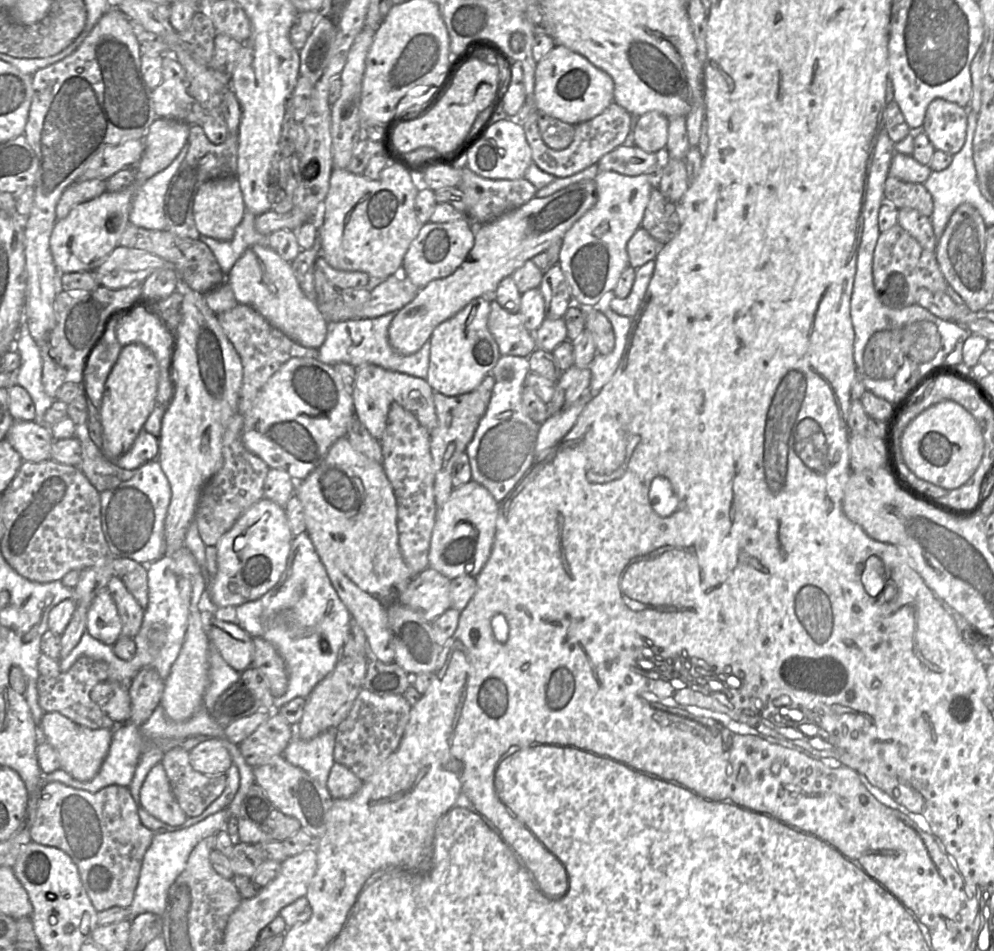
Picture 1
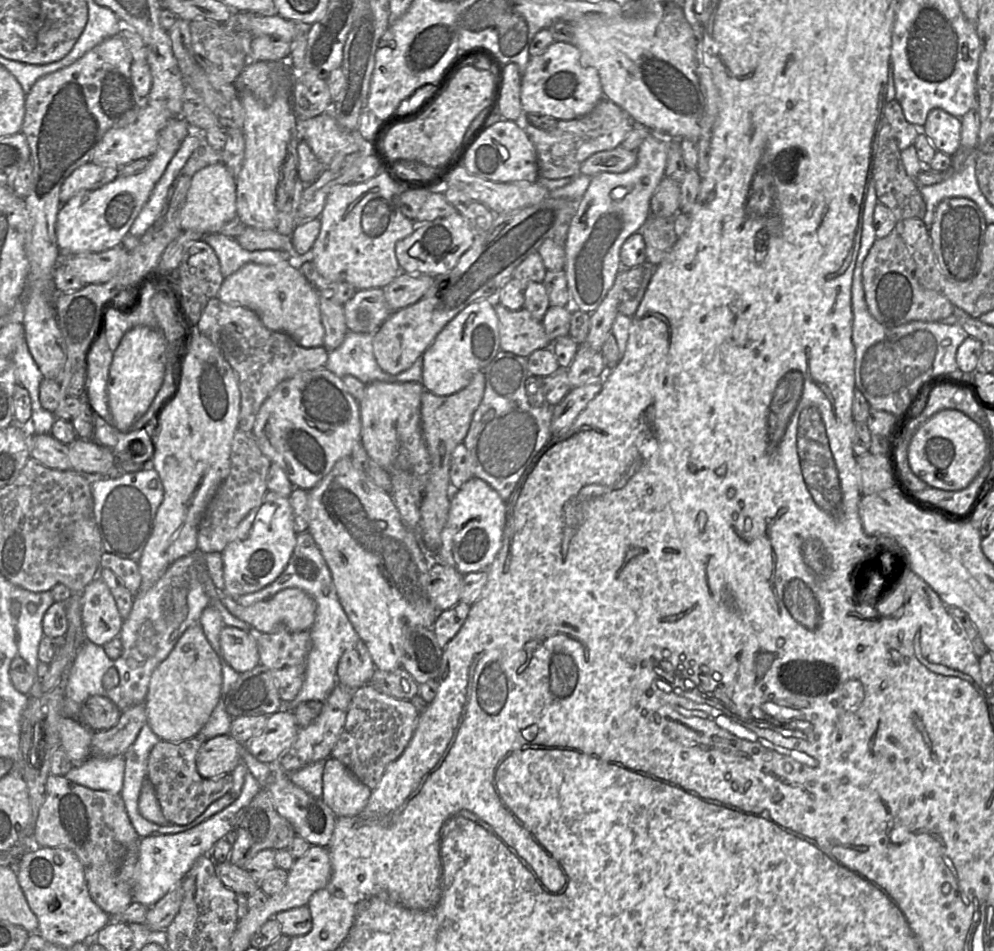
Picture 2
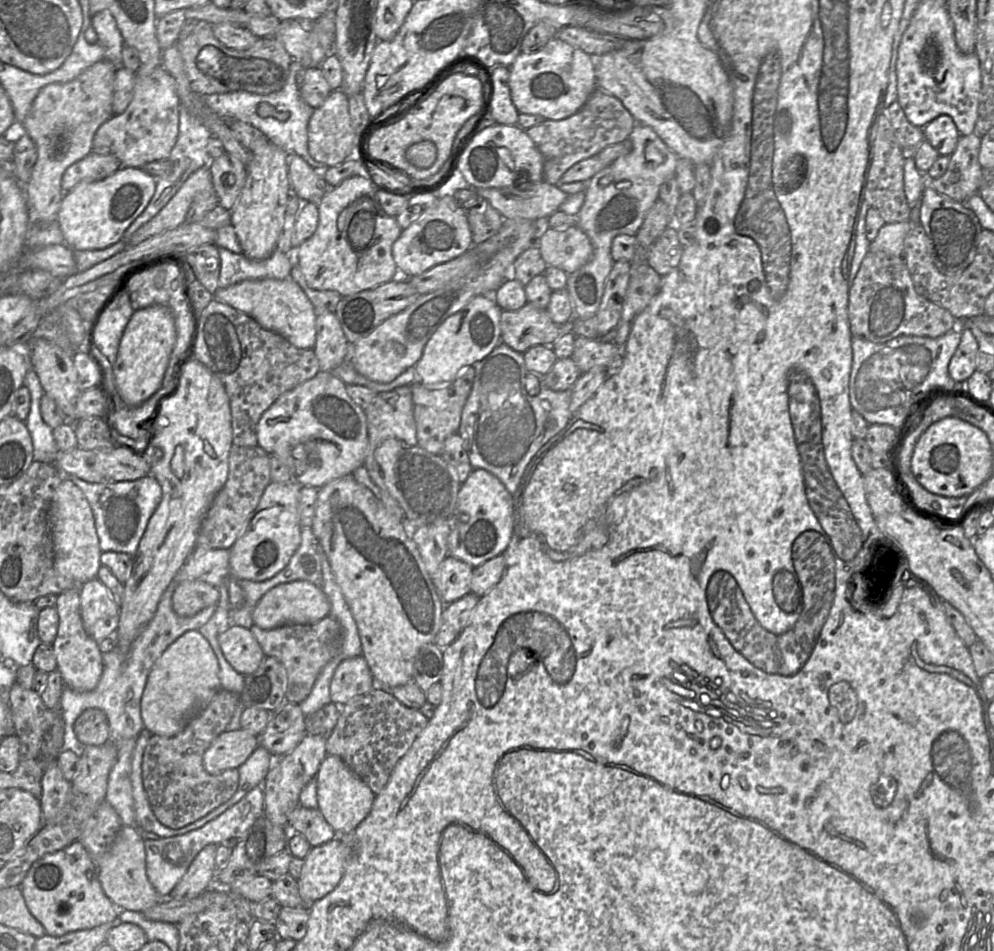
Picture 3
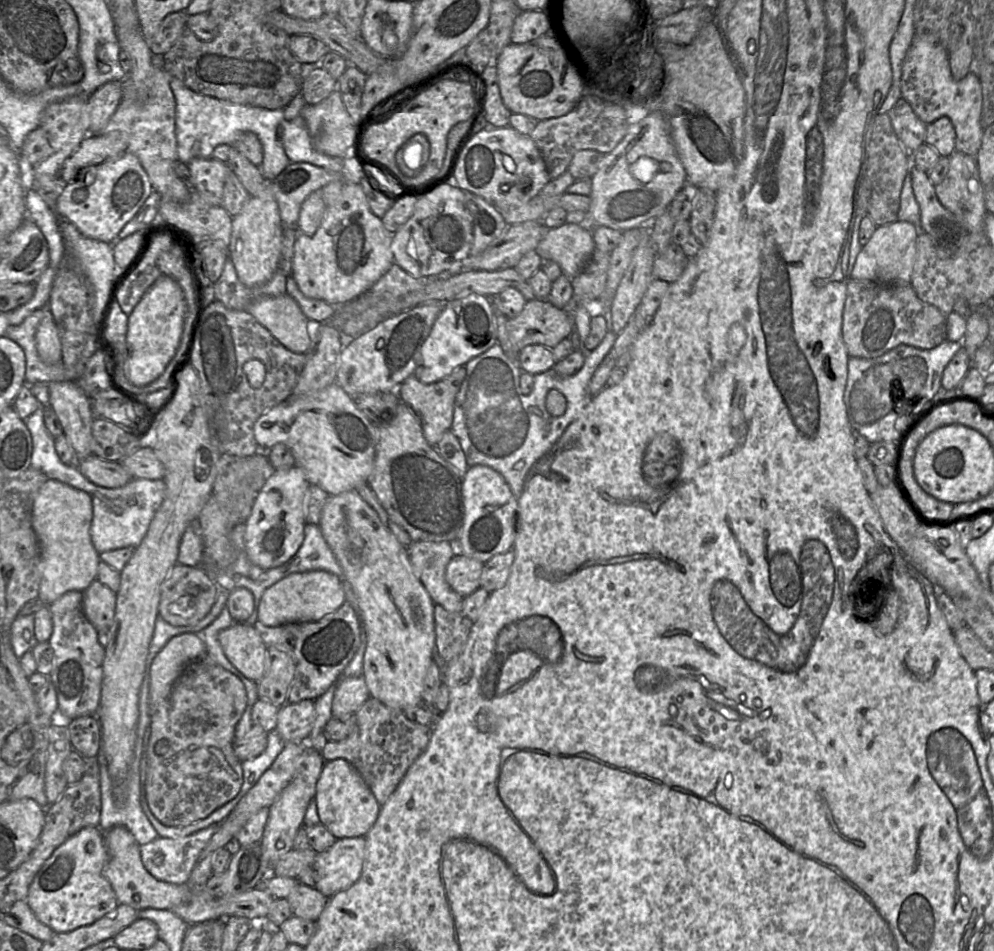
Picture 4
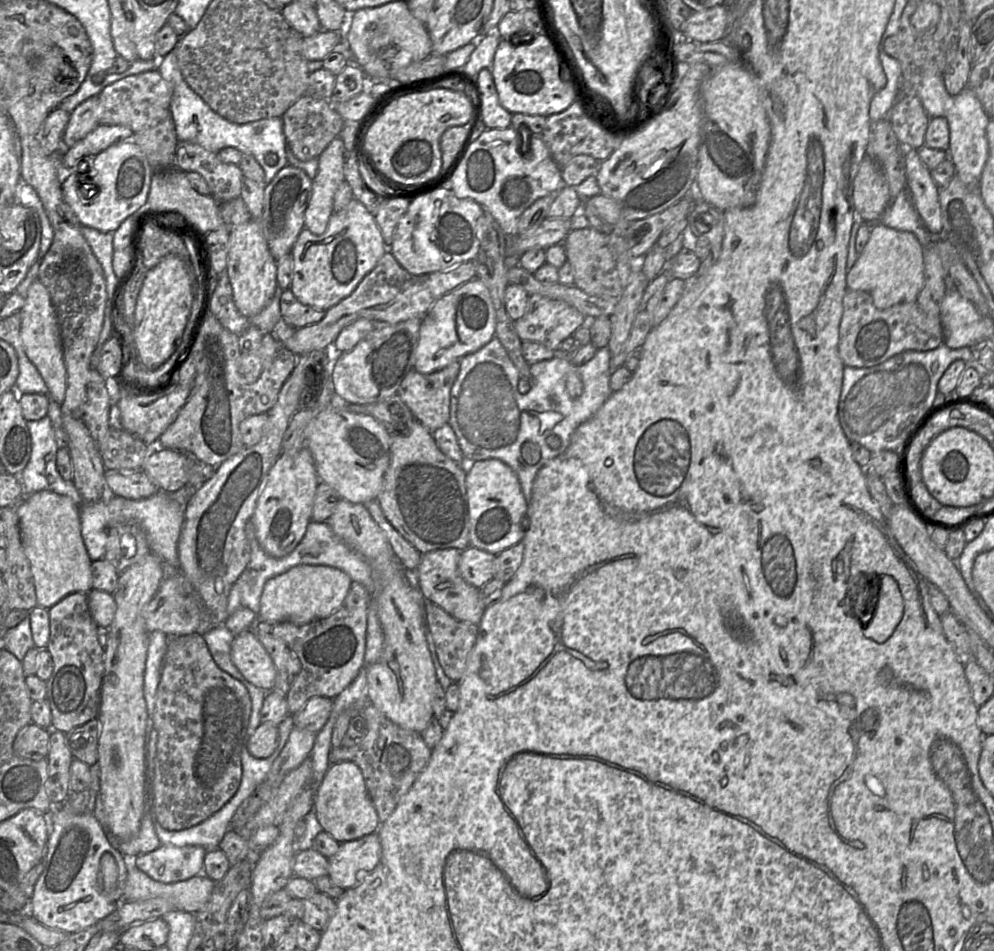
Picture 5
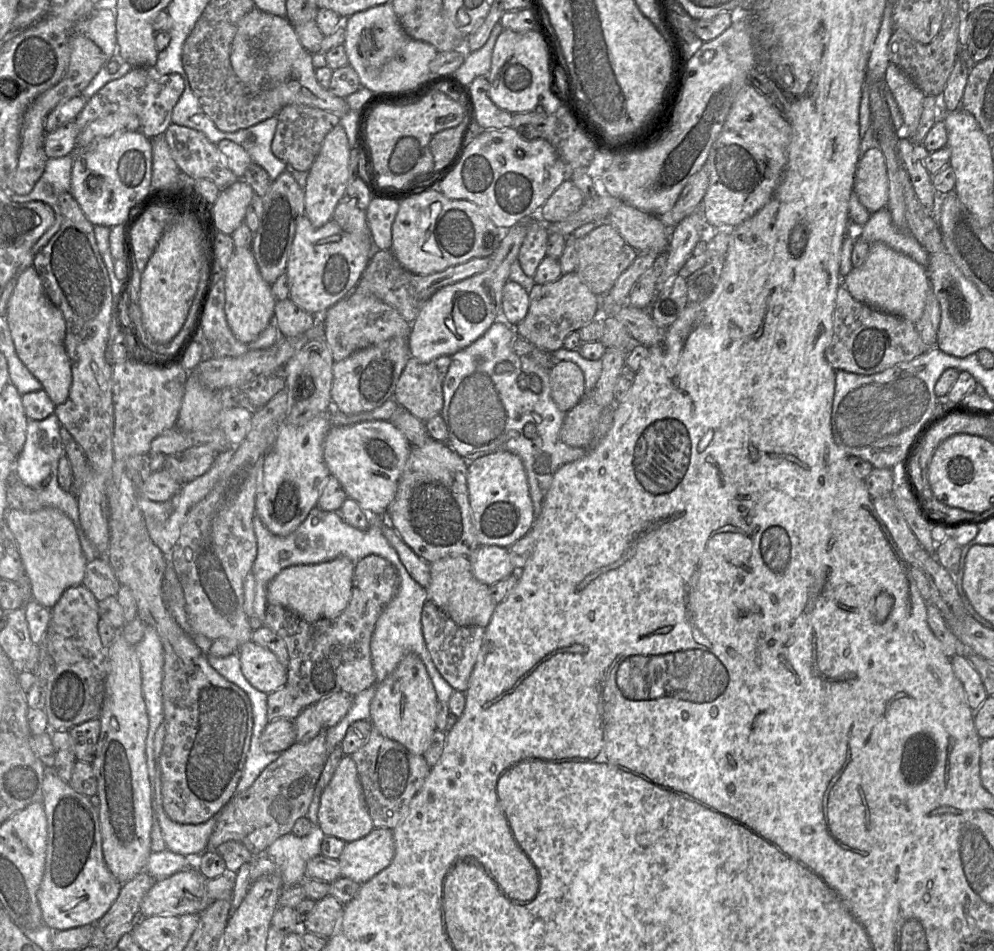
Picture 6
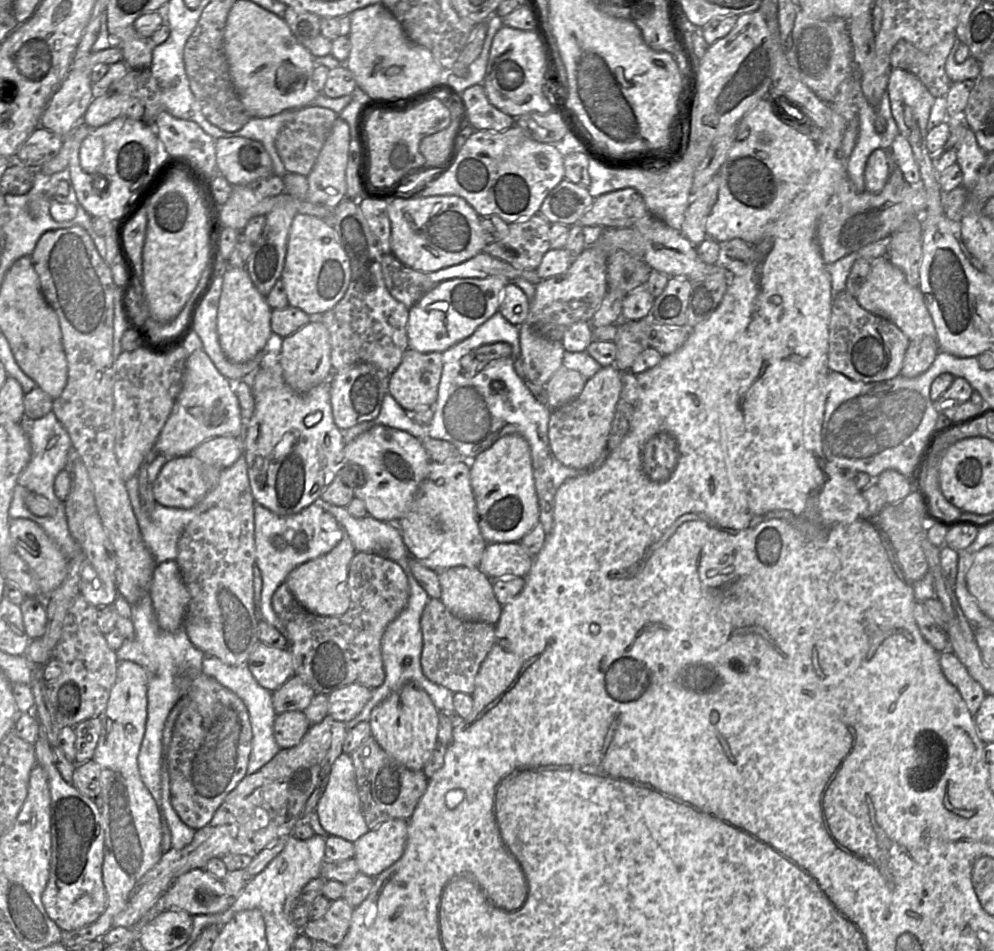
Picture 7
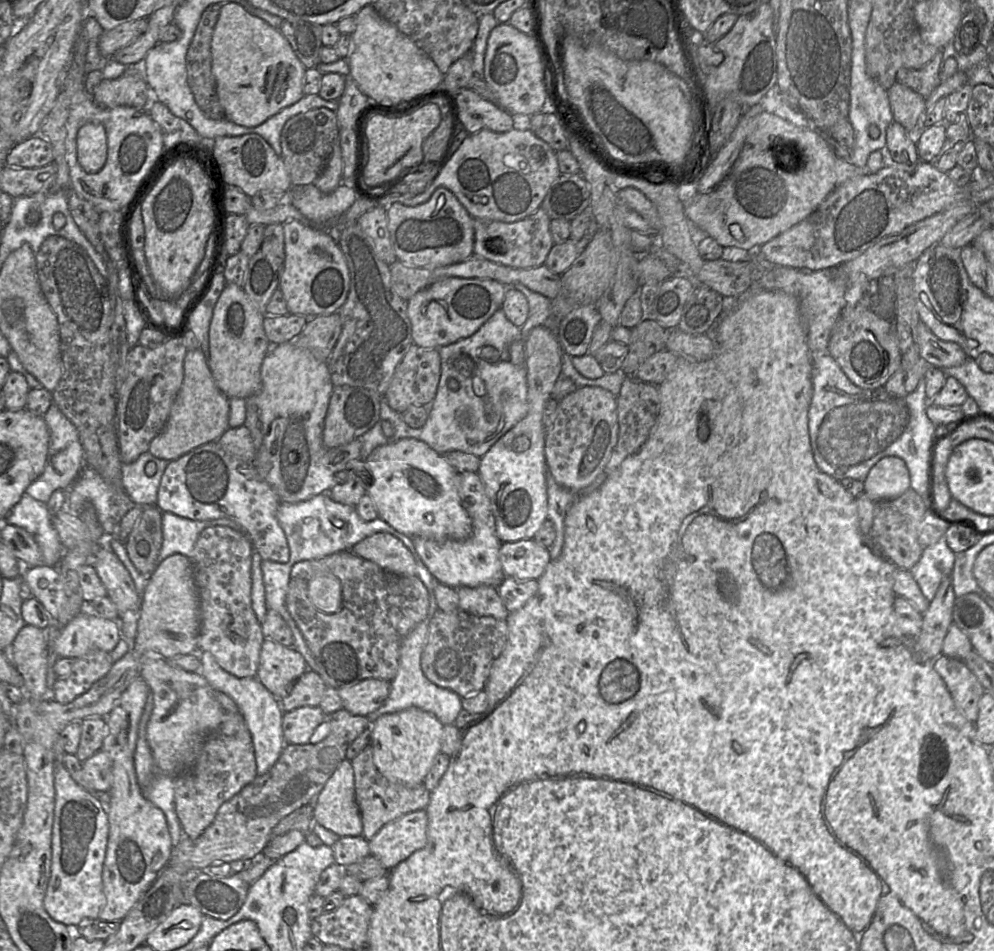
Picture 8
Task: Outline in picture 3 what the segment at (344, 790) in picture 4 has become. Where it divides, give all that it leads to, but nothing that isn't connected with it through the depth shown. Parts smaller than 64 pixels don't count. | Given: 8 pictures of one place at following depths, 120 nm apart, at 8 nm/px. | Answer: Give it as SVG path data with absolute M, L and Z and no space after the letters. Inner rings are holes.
M327 755L316 776L318 809L338 834L352 832L369 815L376 795L370 787L335 755Z

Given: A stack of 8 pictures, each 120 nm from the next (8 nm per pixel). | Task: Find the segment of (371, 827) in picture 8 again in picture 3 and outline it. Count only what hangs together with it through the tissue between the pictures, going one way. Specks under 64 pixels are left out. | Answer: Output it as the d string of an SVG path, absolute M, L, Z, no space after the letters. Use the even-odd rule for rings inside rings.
M376 685L364 695L356 696L341 706L341 714L333 731L326 738L327 755L339 756L348 767L378 795L387 785L398 761L407 753L429 720L419 709L403 705L385 687Z

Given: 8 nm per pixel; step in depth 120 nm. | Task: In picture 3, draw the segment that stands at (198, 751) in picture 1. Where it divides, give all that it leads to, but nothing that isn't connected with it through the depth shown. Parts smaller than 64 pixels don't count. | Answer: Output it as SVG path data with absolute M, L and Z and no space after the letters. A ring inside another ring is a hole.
M247 730L224 731L203 755L203 767L211 775L238 769L259 746L259 736Z

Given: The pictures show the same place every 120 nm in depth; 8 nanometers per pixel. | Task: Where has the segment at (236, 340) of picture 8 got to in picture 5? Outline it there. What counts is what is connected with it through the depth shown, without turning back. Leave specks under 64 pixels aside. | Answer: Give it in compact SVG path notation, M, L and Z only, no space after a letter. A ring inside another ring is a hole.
M259 220L229 227L226 271L233 292L233 301L245 317L257 315L273 298L277 288L277 261L271 255Z

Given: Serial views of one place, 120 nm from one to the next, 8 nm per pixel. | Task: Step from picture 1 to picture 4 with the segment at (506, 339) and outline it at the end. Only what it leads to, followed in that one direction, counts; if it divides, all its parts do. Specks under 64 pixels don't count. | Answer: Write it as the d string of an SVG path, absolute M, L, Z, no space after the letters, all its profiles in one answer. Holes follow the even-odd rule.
M532 298L527 300L519 315L508 318L506 327L510 340L519 351L533 344L540 344L552 350L561 340L570 337L575 323L573 315L567 309L560 309L548 300Z

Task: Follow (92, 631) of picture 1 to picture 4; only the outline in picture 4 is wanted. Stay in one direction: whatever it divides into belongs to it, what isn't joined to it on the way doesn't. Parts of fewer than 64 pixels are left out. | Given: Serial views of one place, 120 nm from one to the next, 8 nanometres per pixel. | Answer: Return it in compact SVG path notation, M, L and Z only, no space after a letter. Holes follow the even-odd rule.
M94 580L83 592L83 610L89 622L99 631L110 627L114 620L117 595L109 587Z

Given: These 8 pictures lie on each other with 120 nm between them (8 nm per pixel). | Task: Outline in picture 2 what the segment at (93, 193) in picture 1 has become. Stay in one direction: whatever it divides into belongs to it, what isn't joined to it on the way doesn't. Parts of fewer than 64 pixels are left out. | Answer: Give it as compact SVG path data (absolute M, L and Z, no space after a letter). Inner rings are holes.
M88 162L77 168L63 183L60 190L61 204L81 191L99 189L118 177L120 169L102 167Z

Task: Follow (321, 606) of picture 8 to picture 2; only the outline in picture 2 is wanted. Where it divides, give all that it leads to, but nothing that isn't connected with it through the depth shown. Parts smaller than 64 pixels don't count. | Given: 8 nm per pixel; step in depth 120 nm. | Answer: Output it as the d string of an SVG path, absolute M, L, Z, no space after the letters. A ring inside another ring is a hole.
M299 588L281 590L273 597L247 607L238 604L236 598L227 595L225 591L218 590L218 599L232 615L246 622L249 627L263 633L275 632L280 628L290 632L309 631L316 616L317 605L315 600Z

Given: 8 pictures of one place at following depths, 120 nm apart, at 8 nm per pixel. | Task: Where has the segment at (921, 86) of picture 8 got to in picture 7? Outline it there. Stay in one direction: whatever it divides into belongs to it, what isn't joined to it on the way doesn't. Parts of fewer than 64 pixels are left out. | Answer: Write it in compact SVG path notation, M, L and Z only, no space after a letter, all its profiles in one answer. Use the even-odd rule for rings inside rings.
M955 31L948 33L939 43L926 50L900 40L892 49L891 66L915 75L934 98L945 97L954 83L946 74L945 64L955 37Z

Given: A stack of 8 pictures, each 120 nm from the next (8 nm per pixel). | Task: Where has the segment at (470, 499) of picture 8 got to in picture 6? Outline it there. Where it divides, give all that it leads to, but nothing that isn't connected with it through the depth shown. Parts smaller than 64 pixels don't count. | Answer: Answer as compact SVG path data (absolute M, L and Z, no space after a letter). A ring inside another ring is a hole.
M430 439L421 447L411 446L386 516L401 539L429 564L444 557L470 556L479 547L469 501L468 467L447 443Z

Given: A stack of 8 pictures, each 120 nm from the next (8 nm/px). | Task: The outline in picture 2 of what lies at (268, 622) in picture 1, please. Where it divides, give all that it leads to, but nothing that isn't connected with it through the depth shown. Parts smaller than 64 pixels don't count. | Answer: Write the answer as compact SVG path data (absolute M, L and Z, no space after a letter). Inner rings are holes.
M308 531L297 534L296 545L290 560L274 582L257 592L239 596L236 601L241 606L251 606L259 601L267 600L287 588L303 590L315 600L317 605L315 620L309 630L312 648L308 655L302 687L292 701L283 703L282 706L282 708L293 711L302 702L310 700L324 702L327 699L337 684L336 671L342 654L352 647L359 637L339 601L330 570Z

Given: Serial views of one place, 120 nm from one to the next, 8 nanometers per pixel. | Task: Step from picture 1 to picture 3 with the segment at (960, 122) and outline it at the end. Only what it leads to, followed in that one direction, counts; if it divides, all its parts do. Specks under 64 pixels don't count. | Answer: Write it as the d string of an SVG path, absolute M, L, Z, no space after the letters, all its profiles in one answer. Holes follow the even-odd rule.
M942 114L924 127L924 137L939 155L950 157L957 146L960 134L953 119Z

